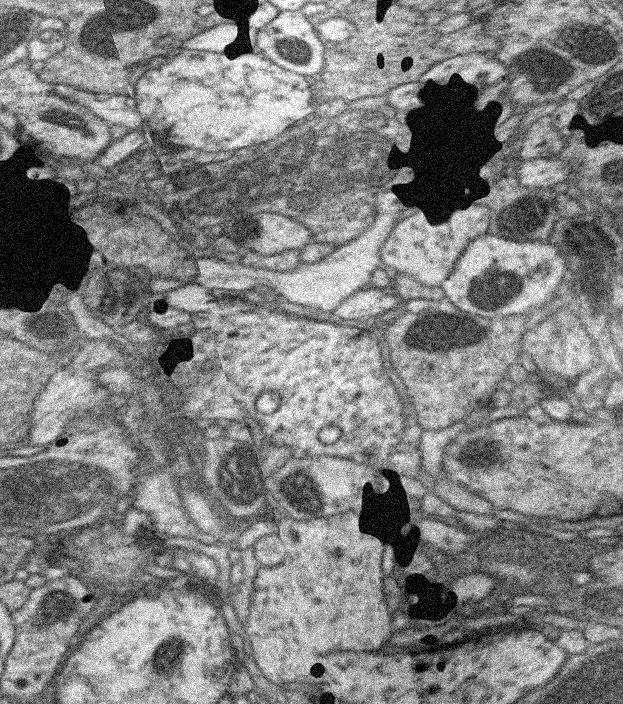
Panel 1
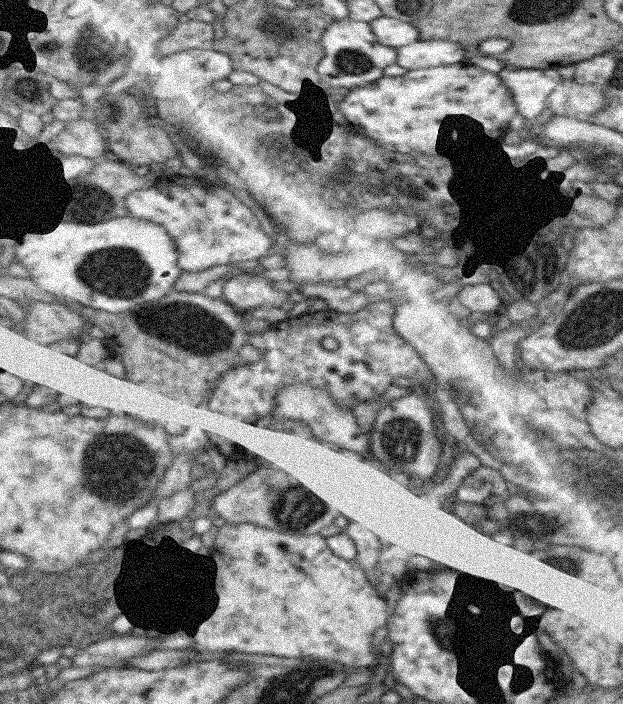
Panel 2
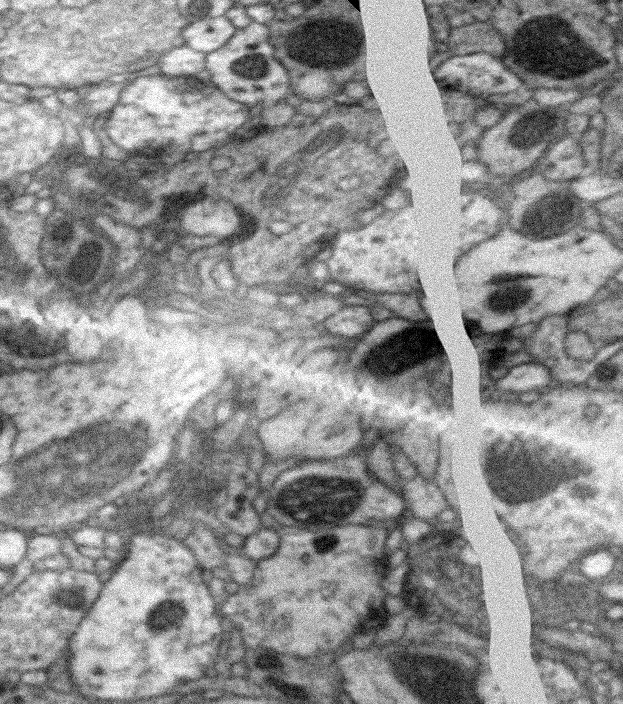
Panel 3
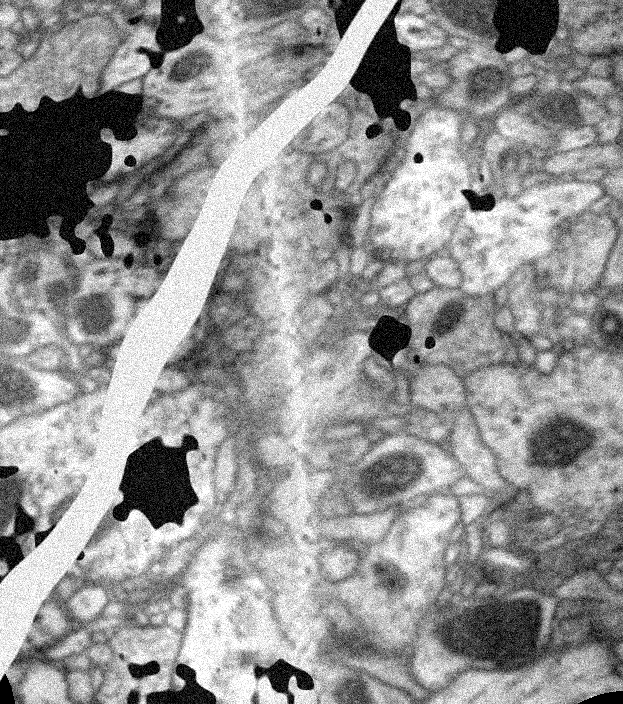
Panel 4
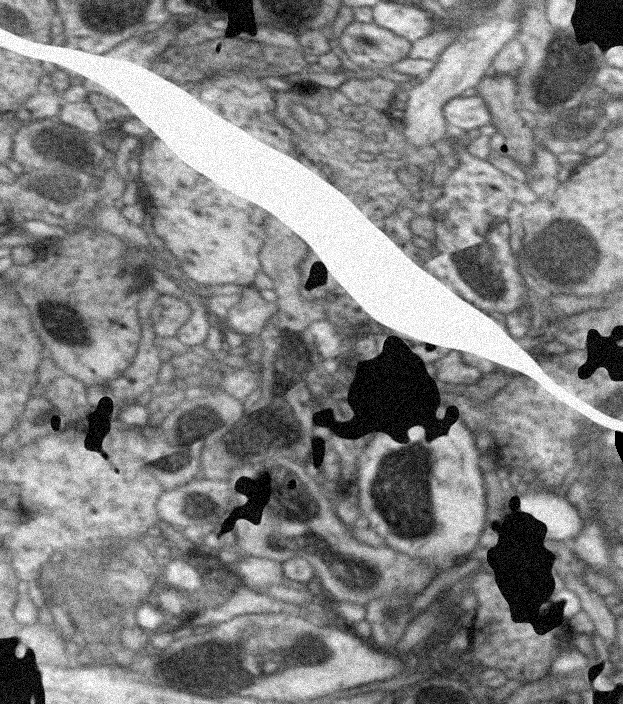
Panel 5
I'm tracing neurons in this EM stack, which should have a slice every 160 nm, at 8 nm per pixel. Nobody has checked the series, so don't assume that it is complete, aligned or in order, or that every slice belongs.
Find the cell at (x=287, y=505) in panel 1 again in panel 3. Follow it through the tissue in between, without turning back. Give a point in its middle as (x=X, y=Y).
(x=322, y=495)

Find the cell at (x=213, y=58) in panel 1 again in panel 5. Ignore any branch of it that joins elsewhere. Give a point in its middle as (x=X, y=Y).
(x=468, y=112)

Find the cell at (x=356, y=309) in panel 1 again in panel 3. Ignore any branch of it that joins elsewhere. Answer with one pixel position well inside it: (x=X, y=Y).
(x=355, y=320)

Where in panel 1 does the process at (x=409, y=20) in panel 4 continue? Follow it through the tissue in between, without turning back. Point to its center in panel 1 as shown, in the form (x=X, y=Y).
(x=473, y=69)

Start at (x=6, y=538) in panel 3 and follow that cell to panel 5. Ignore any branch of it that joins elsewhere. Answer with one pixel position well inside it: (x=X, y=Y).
(x=544, y=516)

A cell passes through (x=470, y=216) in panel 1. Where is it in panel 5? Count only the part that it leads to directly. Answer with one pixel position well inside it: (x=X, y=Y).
(x=208, y=208)

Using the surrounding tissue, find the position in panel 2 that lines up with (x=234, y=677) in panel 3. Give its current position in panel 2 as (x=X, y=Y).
(x=380, y=679)

